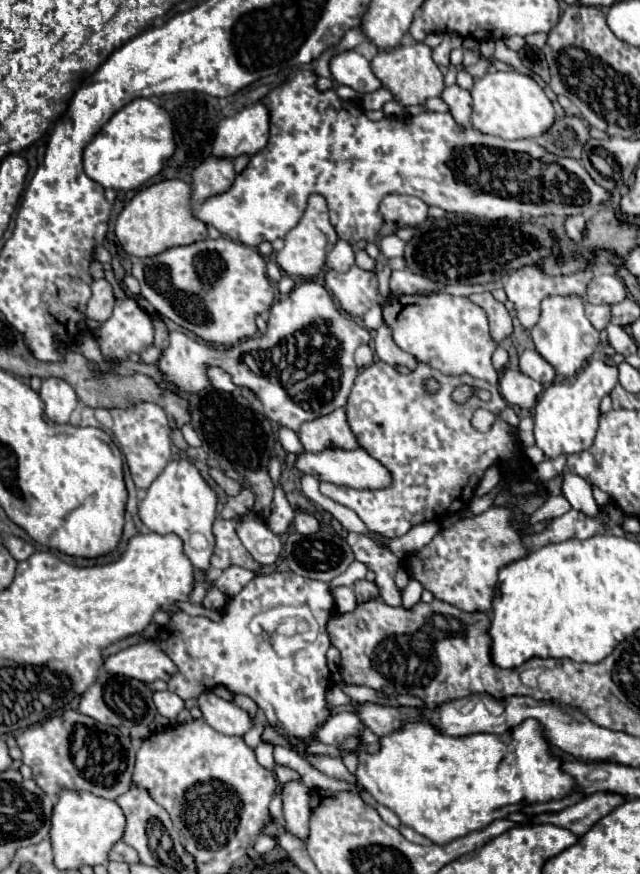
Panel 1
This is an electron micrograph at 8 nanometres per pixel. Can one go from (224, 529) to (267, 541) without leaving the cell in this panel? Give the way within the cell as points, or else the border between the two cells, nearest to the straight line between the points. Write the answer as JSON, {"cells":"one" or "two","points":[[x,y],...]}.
{"cells":"two","points":[[242,517],[242,522],[237,528],[238,537],[247,549],[247,552],[261,565]]}

